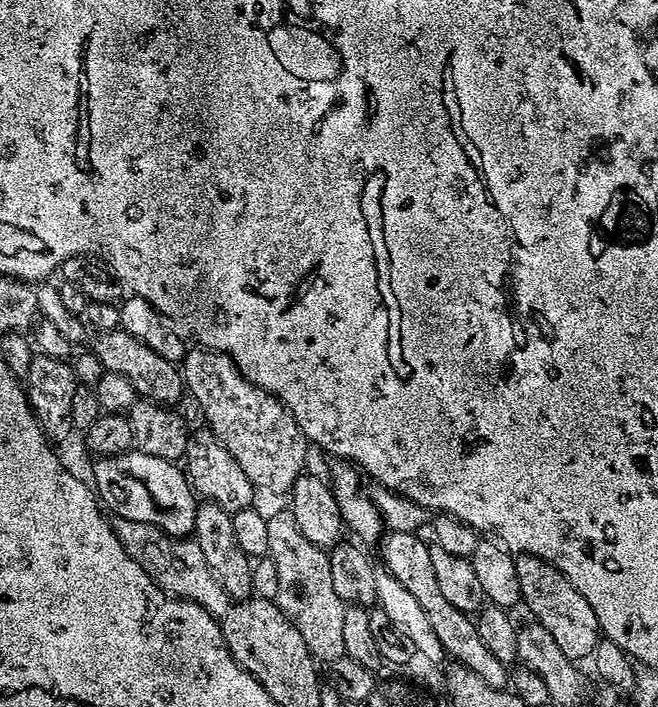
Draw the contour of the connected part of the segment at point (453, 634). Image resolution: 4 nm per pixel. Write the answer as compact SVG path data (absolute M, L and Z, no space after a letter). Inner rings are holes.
M389 531L379 545L380 556L384 559L383 567L394 578L398 578L398 582L402 582L402 586L406 586L406 590L410 590L410 594L414 594L414 599L422 605L422 611L426 618L430 618L430 626L434 626L434 634L438 634L438 642L442 642L444 652L452 655L451 659L455 663L478 674L482 682L492 688L503 689L510 680L509 669L502 662L498 662L498 658L494 658L490 650L486 650L482 638L478 638L475 619L469 613L458 610L458 606L452 606L449 599L442 595L430 558L429 541L424 541L422 536L415 532Z

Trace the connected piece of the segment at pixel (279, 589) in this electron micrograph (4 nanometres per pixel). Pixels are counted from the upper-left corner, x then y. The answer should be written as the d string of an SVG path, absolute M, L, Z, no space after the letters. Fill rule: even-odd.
M290 510L271 513L268 516L268 529L268 556L276 571L276 604L298 628L298 634L302 634L313 659L321 665L331 666L344 656L342 618L346 605L338 598L338 594L334 594L328 552L306 539L306 534L298 530L298 522L294 522L294 514Z

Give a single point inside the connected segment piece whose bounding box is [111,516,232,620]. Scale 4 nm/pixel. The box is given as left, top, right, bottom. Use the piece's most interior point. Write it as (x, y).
(179, 567)

